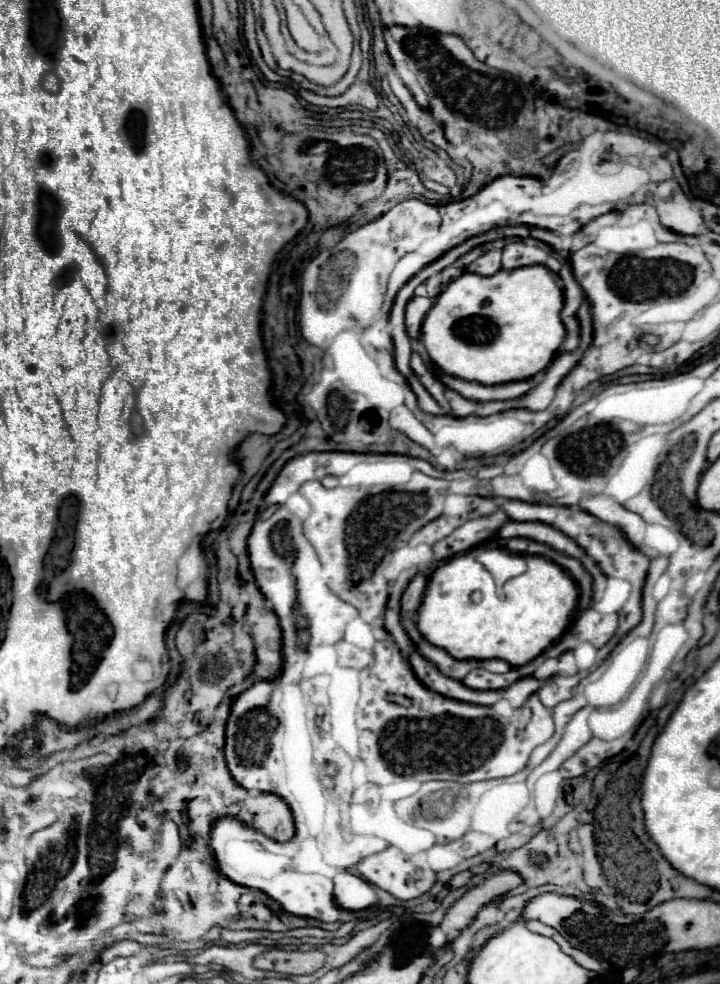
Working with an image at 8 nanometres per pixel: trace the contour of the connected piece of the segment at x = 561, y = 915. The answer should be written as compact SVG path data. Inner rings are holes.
M545 893L545 895L537 895L535 899L531 899L523 911L521 921L527 919L545 919L545 925L551 927L561 927L563 919L569 917L569 909L571 907L583 907L581 899L573 899L573 897L565 897L565 895L555 895L555 893Z

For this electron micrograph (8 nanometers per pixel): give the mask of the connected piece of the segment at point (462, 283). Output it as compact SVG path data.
M531 265L529 269L497 271L491 277L481 277L475 273L463 273L457 281L437 297L435 305L423 319L423 343L431 361L447 375L477 381L481 385L499 385L521 379L531 379L533 375L547 369L549 361L557 355L561 343L565 341L565 325L561 321L563 291L555 281L555 275L545 269L545 265Z

